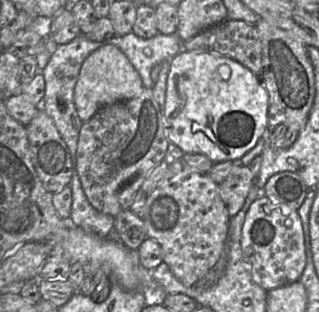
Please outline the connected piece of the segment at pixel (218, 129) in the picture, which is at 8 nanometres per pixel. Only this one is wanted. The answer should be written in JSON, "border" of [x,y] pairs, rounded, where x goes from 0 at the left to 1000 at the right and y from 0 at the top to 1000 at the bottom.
{"border":[[[567,160],[533,202],[511,353],[514,423],[577,490],[633,494],[665,522],[746,513],[821,439],[840,394],[840,295],[818,250],[749,199],[649,163]]]}

